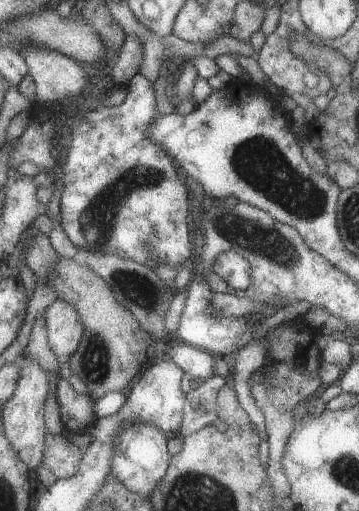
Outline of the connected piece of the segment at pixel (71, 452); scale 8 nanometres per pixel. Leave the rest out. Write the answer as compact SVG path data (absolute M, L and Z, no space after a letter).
M48 433L43 465L50 468L59 479L68 479L80 471L84 450L64 434Z

